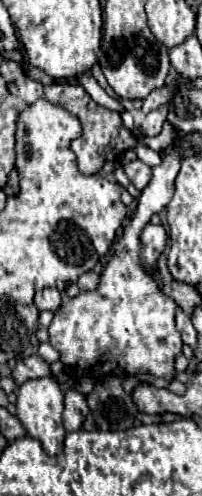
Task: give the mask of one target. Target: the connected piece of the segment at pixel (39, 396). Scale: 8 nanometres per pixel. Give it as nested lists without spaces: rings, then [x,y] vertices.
[[[42,377],[34,381],[26,381],[18,389],[18,401],[16,401],[16,417],[26,427],[28,435],[38,439],[48,455],[60,453],[64,445],[64,427],[62,427],[62,409],[64,409],[64,393],[60,391],[56,379]]]

